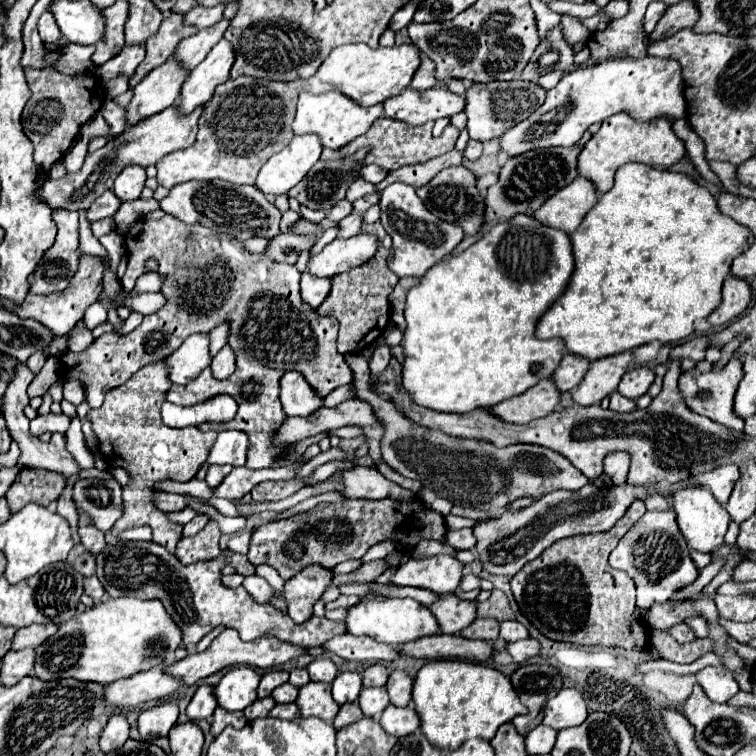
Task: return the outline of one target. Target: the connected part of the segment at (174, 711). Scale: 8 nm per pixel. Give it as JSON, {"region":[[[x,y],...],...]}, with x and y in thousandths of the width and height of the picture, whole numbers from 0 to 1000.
{"region":[[[217,929],[198,939],[190,939],[183,950],[183,966],[190,979],[204,979],[222,974],[225,963],[235,952],[235,934],[230,929]]]}

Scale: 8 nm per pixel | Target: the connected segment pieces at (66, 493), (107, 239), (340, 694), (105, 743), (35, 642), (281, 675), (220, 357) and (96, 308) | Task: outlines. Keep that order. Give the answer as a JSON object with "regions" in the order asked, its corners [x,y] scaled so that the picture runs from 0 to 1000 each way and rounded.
{"regions":[[[[97,628],[93,632],[89,632],[87,644],[77,660],[75,669],[75,679],[79,680],[82,684],[87,685],[87,688],[90,688],[93,693],[95,712],[101,724],[103,724],[107,717],[103,706],[103,679],[94,656],[97,642],[103,635],[104,632],[102,631],[102,628]]],[[[146,307],[140,312],[132,315],[132,323],[143,331],[146,336],[146,344],[148,344],[148,360],[153,360],[153,352],[159,347],[159,339],[164,336],[164,320],[161,320],[161,312],[156,307]]],[[[450,889],[439,902],[439,921],[450,934],[458,929],[471,929],[476,913],[479,913],[479,894],[474,889]]],[[[151,944],[132,971],[132,992],[148,995],[153,989],[161,989],[164,981],[169,979],[169,966],[172,966],[172,960],[169,960],[167,950],[161,944]]],[[[42,825],[34,831],[21,833],[19,847],[16,847],[16,857],[26,860],[26,857],[50,857],[58,847],[63,847],[77,828],[71,825]]],[[[362,886],[362,889],[354,889],[347,894],[344,899],[344,907],[341,907],[341,923],[352,923],[360,918],[362,910],[373,907],[381,902],[381,889],[370,889],[370,886]]],[[[296,458],[296,460],[283,471],[278,487],[280,487],[280,497],[283,497],[283,500],[288,500],[288,503],[302,500],[302,497],[310,492],[310,466],[307,466],[302,458]]],[[[140,394],[138,399],[127,399],[127,402],[122,402],[116,410],[114,410],[114,415],[111,415],[111,431],[116,434],[116,437],[124,437],[127,431],[132,431],[135,426],[140,426],[140,410],[143,407],[156,407],[146,394]]]]}

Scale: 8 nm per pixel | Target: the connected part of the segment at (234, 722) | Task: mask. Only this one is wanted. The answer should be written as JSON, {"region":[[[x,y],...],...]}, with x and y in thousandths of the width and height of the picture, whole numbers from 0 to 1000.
{"region":[[[286,937],[280,944],[280,974],[288,974],[299,960],[310,960],[310,963],[323,963],[328,952],[323,952],[320,942],[302,942],[296,937]]]}

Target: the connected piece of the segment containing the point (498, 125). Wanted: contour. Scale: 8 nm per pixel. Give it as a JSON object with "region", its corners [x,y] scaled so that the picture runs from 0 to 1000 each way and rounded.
{"region":[[[677,106],[677,108],[651,108],[651,111],[624,111],[616,122],[616,151],[619,151],[619,175],[624,185],[653,185],[664,180],[672,169],[683,167],[688,159],[696,159],[714,138],[720,138],[722,119],[706,108]]]}

